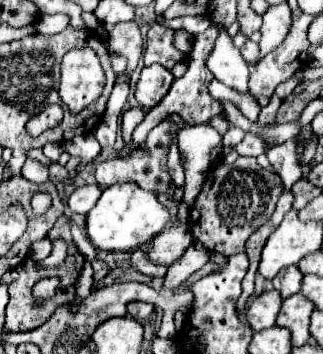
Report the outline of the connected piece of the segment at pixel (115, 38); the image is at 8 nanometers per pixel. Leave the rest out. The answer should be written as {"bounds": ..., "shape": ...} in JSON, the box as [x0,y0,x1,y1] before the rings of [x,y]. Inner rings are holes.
{"bounds":[107,20,143,74],"shape":[[[133,20],[133,22],[117,24],[109,34],[107,48],[111,52],[127,56],[127,60],[129,60],[127,74],[131,74],[135,70],[135,66],[137,66],[137,60],[141,58],[141,52],[143,52],[143,38],[141,38],[137,22]]]}

